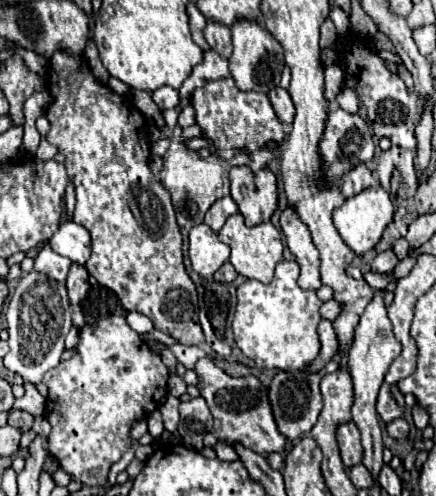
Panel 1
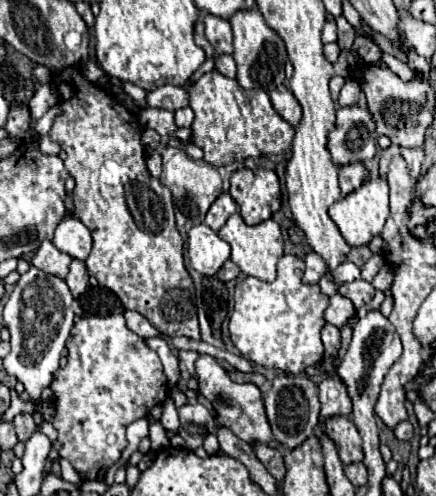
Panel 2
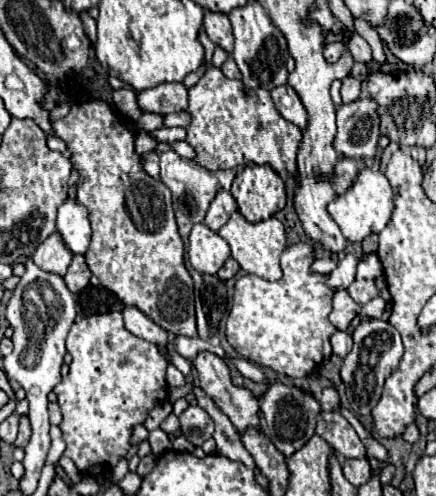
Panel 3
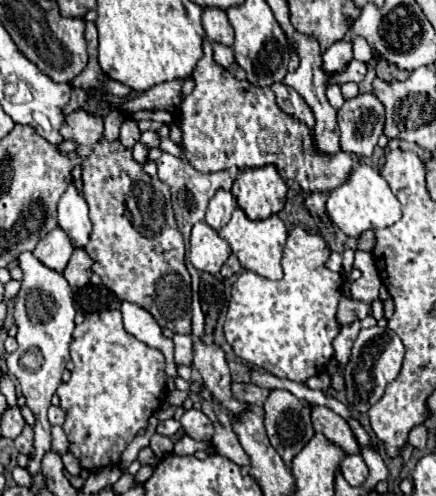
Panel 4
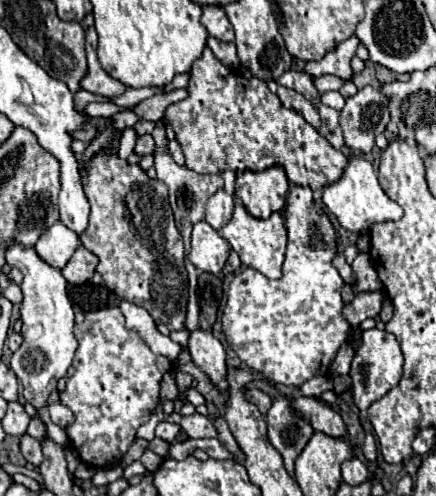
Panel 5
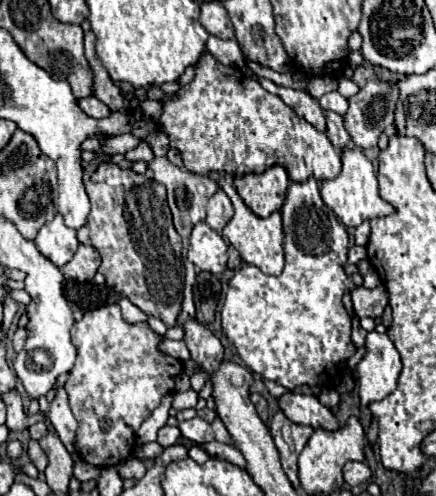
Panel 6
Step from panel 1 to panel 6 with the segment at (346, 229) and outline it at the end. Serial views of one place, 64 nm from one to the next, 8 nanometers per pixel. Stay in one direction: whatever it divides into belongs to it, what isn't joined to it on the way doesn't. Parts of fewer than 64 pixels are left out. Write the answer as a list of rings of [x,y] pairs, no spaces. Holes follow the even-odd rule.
[[[360,148],[344,150],[342,152],[342,170],[334,180],[324,180],[320,186],[320,194],[324,204],[340,218],[344,226],[360,226],[364,220],[372,218],[382,218],[392,212],[392,206],[380,198],[378,194],[378,180],[374,174],[372,162],[364,156]]]

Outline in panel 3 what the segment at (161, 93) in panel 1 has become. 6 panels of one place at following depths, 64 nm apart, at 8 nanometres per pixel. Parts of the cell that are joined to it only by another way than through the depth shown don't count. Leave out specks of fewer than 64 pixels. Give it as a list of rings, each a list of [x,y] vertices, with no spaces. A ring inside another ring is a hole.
[[[160,84],[156,88],[142,90],[138,96],[138,106],[148,112],[172,114],[188,108],[188,90],[184,84]]]

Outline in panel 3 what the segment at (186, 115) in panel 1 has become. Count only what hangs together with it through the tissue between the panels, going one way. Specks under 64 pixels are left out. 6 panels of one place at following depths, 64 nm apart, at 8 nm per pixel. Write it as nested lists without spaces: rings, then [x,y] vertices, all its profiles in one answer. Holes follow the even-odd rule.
[[[184,110],[184,112],[174,112],[174,114],[168,114],[166,120],[164,120],[164,126],[188,126],[190,124],[190,114]]]

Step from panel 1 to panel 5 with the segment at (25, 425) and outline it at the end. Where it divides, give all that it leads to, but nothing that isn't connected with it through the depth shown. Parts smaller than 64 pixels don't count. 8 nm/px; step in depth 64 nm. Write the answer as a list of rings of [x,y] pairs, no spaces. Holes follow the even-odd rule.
[[[24,434],[20,438],[20,452],[22,456],[34,464],[34,466],[40,466],[40,460],[42,460],[42,450],[40,450],[40,442],[36,438],[32,438],[30,434]]]

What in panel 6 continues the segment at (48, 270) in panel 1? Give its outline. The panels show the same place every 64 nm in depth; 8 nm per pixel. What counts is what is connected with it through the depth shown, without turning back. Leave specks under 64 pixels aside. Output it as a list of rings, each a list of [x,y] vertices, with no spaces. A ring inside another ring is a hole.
[[[56,214],[52,222],[48,222],[44,228],[40,228],[34,242],[36,242],[36,248],[40,250],[40,254],[46,256],[58,268],[62,268],[66,262],[70,262],[70,258],[74,256],[74,252],[78,248],[76,230],[68,228],[60,214]]]

